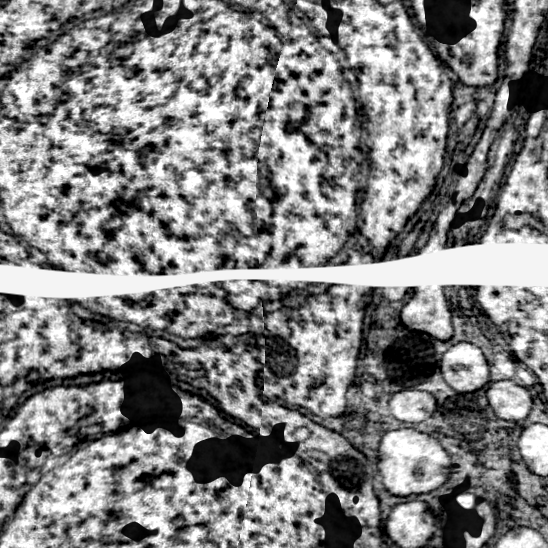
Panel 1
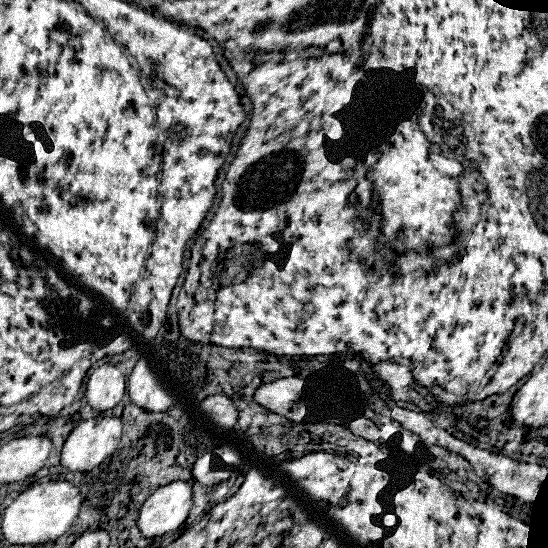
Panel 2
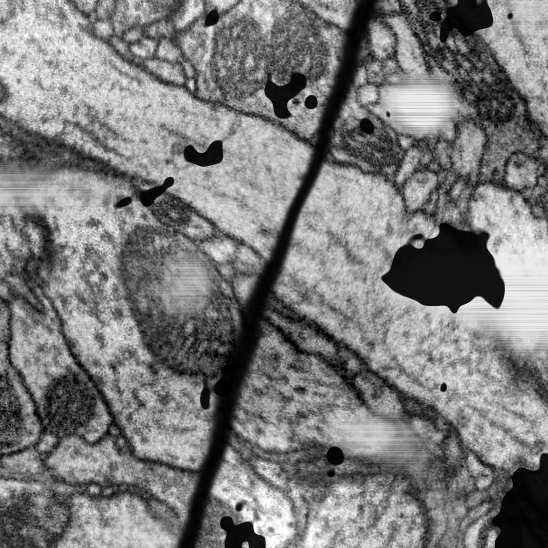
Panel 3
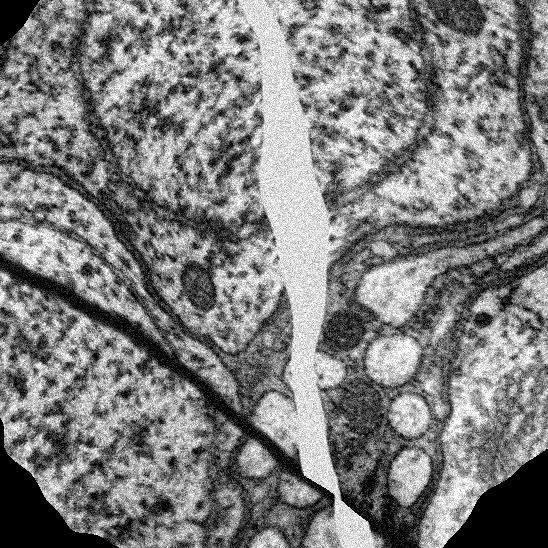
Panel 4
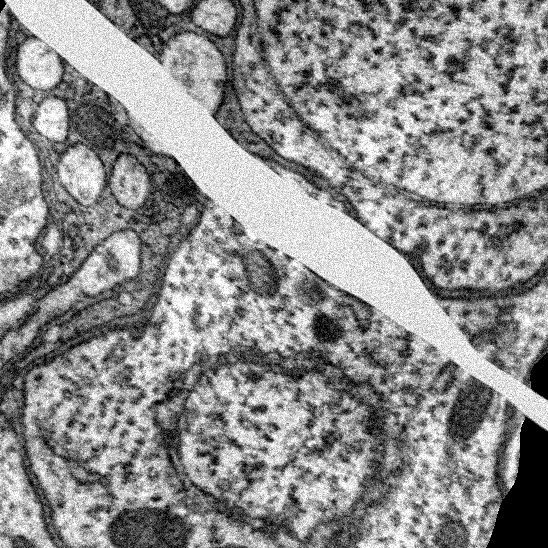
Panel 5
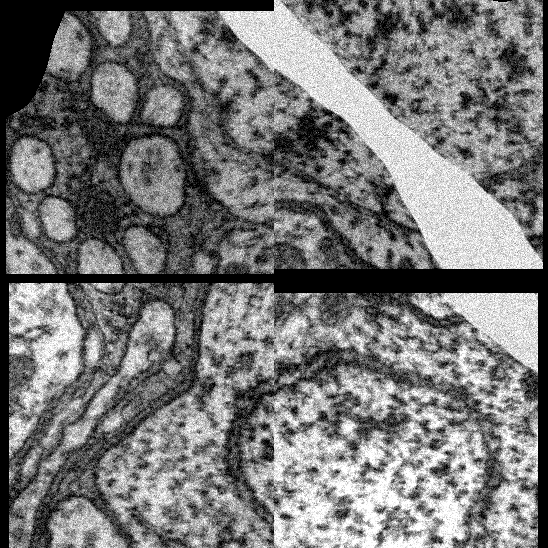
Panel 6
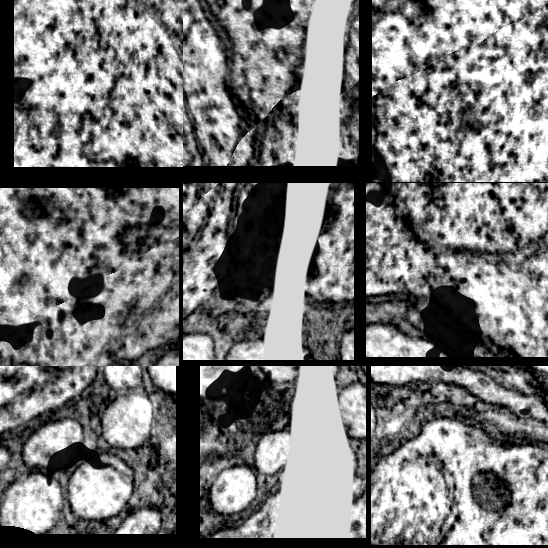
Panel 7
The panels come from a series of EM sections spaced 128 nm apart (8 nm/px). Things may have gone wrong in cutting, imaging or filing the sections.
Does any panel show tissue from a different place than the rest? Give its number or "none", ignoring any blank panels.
3

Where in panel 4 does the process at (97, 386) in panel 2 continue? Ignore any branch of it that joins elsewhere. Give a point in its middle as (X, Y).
(259, 453)

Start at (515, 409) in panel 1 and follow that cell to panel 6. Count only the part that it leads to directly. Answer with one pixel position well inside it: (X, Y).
(56, 218)

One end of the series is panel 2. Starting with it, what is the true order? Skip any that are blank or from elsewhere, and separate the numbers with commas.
2, 5, 6, 7, 4, 1

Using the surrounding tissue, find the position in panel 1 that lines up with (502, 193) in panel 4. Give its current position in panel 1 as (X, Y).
(435, 125)

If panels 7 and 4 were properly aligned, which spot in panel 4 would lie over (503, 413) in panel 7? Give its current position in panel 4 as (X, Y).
(521, 242)

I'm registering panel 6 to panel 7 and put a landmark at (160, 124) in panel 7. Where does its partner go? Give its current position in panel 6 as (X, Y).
(425, 133)

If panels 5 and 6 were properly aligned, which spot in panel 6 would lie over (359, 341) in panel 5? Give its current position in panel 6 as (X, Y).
(396, 353)

